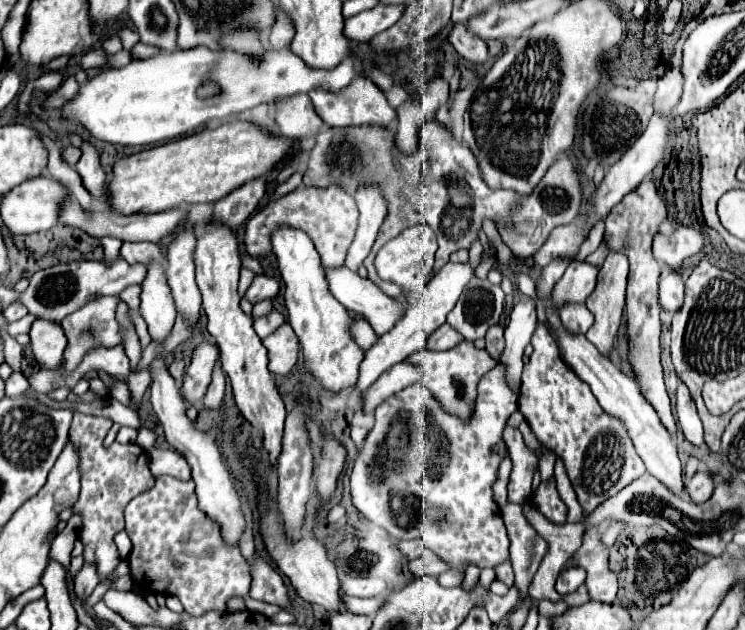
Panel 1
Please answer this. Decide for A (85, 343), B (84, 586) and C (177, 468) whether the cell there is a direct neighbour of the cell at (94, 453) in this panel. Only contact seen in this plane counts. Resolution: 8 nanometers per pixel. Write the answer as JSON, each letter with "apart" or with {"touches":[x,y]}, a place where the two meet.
{"A":"apart","B":{"touches":[96,568]},"C":{"touches":[149,466]}}

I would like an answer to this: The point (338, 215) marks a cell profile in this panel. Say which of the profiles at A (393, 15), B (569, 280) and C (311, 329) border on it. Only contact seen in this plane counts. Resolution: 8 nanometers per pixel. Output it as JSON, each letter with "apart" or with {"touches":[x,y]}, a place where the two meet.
{"A":"apart","B":"apart","C":{"touches":[304,232]}}

